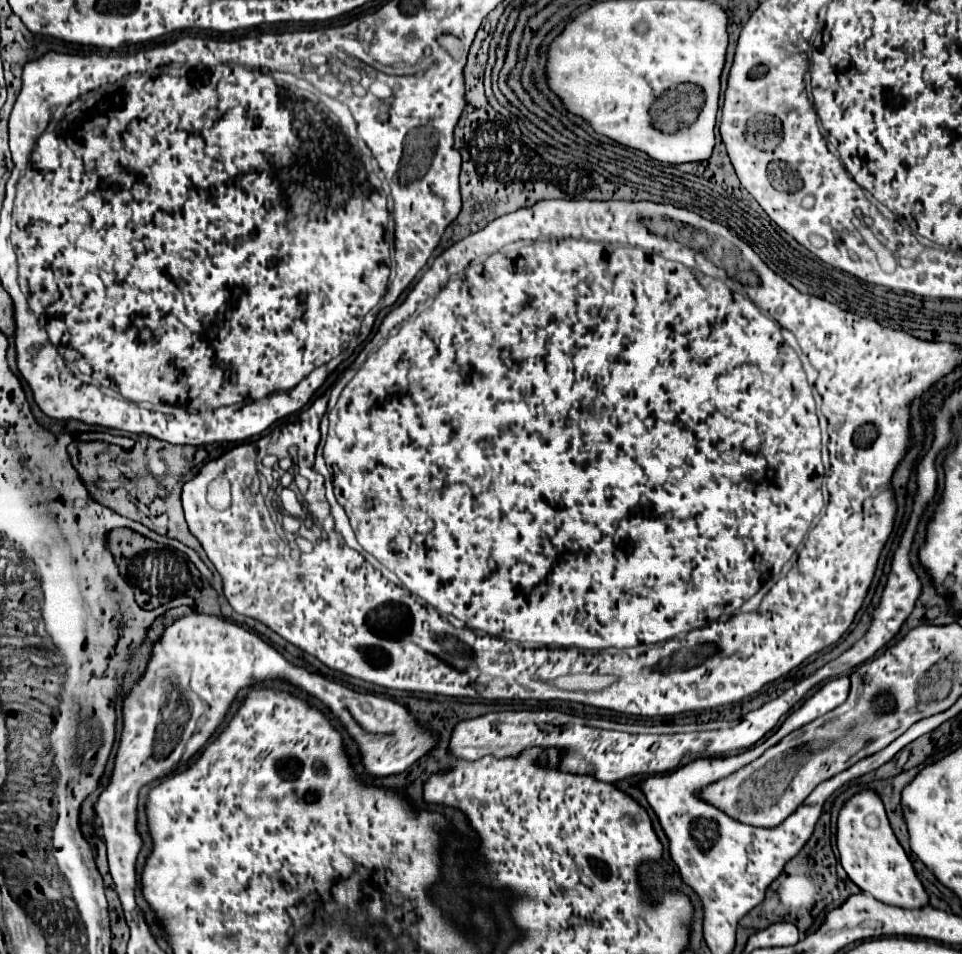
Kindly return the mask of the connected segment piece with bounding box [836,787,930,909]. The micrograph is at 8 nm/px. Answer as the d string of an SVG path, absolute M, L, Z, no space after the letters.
M862 787L842 805L838 813L836 847L844 871L860 887L862 893L868 893L882 903L902 909L922 909L930 903L908 855L904 853L900 843L896 841L896 835L890 829L882 799L876 791Z

